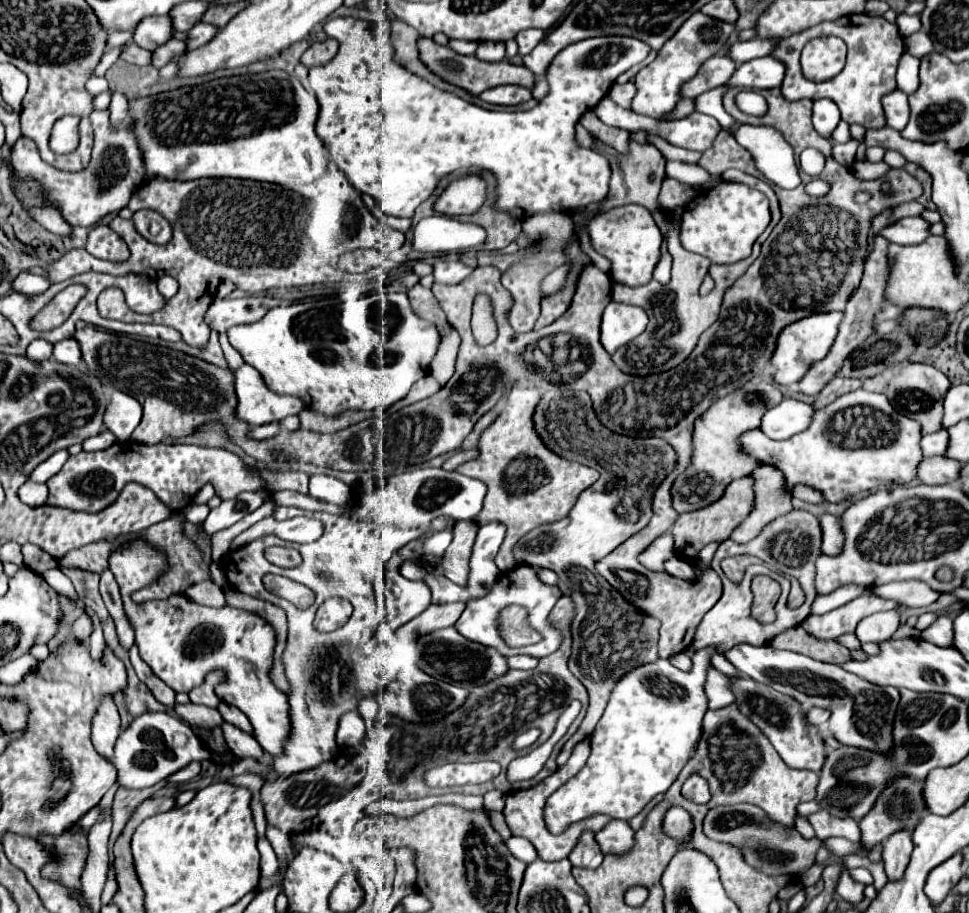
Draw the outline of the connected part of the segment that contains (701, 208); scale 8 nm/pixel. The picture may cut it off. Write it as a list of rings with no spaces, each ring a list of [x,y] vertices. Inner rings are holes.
[[[720,181],[716,187],[686,205],[682,221],[682,245],[688,251],[708,257],[712,263],[736,263],[750,257],[754,241],[764,233],[768,223],[768,199],[760,191],[742,183]]]

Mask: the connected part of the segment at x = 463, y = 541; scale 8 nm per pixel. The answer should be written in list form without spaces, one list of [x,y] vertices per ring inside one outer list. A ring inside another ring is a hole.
[[[456,521],[453,540],[444,553],[444,575],[460,587],[468,585],[469,559],[479,527],[473,521]]]

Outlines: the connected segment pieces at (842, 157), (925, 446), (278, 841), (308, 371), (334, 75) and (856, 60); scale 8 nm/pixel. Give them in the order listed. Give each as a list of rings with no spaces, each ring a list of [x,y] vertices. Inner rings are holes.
[[[850,139],[848,143],[834,143],[832,145],[832,153],[838,159],[838,163],[850,167],[852,165],[852,159],[856,155],[856,147],[858,147],[858,141],[856,139]]]
[[[946,429],[922,437],[922,451],[924,451],[926,457],[932,457],[932,455],[944,455],[946,449],[948,449],[946,445],[948,445],[948,431],[946,431]]]
[[[266,823],[266,837],[270,839],[270,843],[272,843],[272,847],[274,847],[276,855],[278,855],[278,861],[282,865],[282,871],[284,871],[292,861],[292,857],[290,857],[290,845],[292,845],[290,837],[282,835],[280,829],[276,829],[276,827],[272,827],[268,823]]]
[[[354,287],[332,297],[274,307],[258,323],[232,327],[228,331],[228,339],[232,347],[240,351],[242,359],[260,371],[270,391],[278,395],[294,395],[302,399],[308,409],[326,417],[336,417],[346,411],[376,411],[392,407],[408,395],[410,387],[418,379],[428,375],[428,365],[440,345],[436,325],[412,311],[406,293],[376,291],[358,295]]]
[[[338,17],[328,21],[324,31],[328,37],[334,37],[340,43],[340,49],[332,61],[312,67],[308,75],[310,87],[320,103],[316,131],[324,139],[330,159],[338,161],[338,167],[346,173],[348,181],[360,193],[372,195],[388,215],[412,217],[416,207],[432,195],[438,179],[460,167],[480,167],[492,171],[500,183],[496,207],[508,211],[516,219],[526,219],[542,211],[568,213],[580,205],[596,203],[608,193],[610,165],[598,151],[584,149],[574,143],[574,125],[582,113],[596,107],[596,103],[610,91],[618,75],[648,57],[650,47],[644,41],[608,35],[572,43],[560,51],[546,73],[550,95],[544,97],[532,111],[506,113],[488,111],[456,97],[450,91],[440,91],[430,81],[398,65],[394,61],[394,47],[390,41],[390,21],[374,27],[370,21]],[[378,33],[384,35],[384,47],[378,45]]]
[[[862,13],[862,15],[848,15],[836,21],[824,21],[802,33],[786,37],[782,39],[782,43],[776,47],[772,55],[776,59],[782,59],[782,63],[786,63],[786,79],[782,83],[782,93],[788,99],[808,97],[814,101],[820,97],[828,97],[840,107],[842,119],[846,123],[858,123],[866,129],[880,129],[886,125],[880,99],[896,89],[896,65],[902,53],[904,53],[904,41],[898,33],[896,23],[888,23],[884,17],[870,17]],[[824,35],[834,35],[844,39],[848,47],[846,65],[836,77],[822,83],[814,83],[802,75],[800,51],[806,45],[806,41],[814,37],[824,37]]]

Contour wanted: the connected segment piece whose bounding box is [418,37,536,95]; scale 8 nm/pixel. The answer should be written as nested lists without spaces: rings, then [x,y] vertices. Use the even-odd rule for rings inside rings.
[[[422,37],[420,43],[418,43],[418,49],[420,49],[420,59],[424,61],[424,65],[440,75],[442,79],[446,79],[448,83],[454,83],[466,91],[470,91],[472,95],[480,95],[482,91],[490,89],[490,87],[498,87],[498,85],[522,85],[522,87],[528,87],[532,89],[536,79],[534,79],[534,73],[528,71],[524,65],[514,65],[510,61],[500,61],[500,63],[486,63],[486,61],[480,61],[476,59],[474,55],[472,57],[466,57],[466,55],[458,55],[454,53],[450,47],[444,47],[444,45],[438,45],[434,43],[432,39],[426,39]]]

